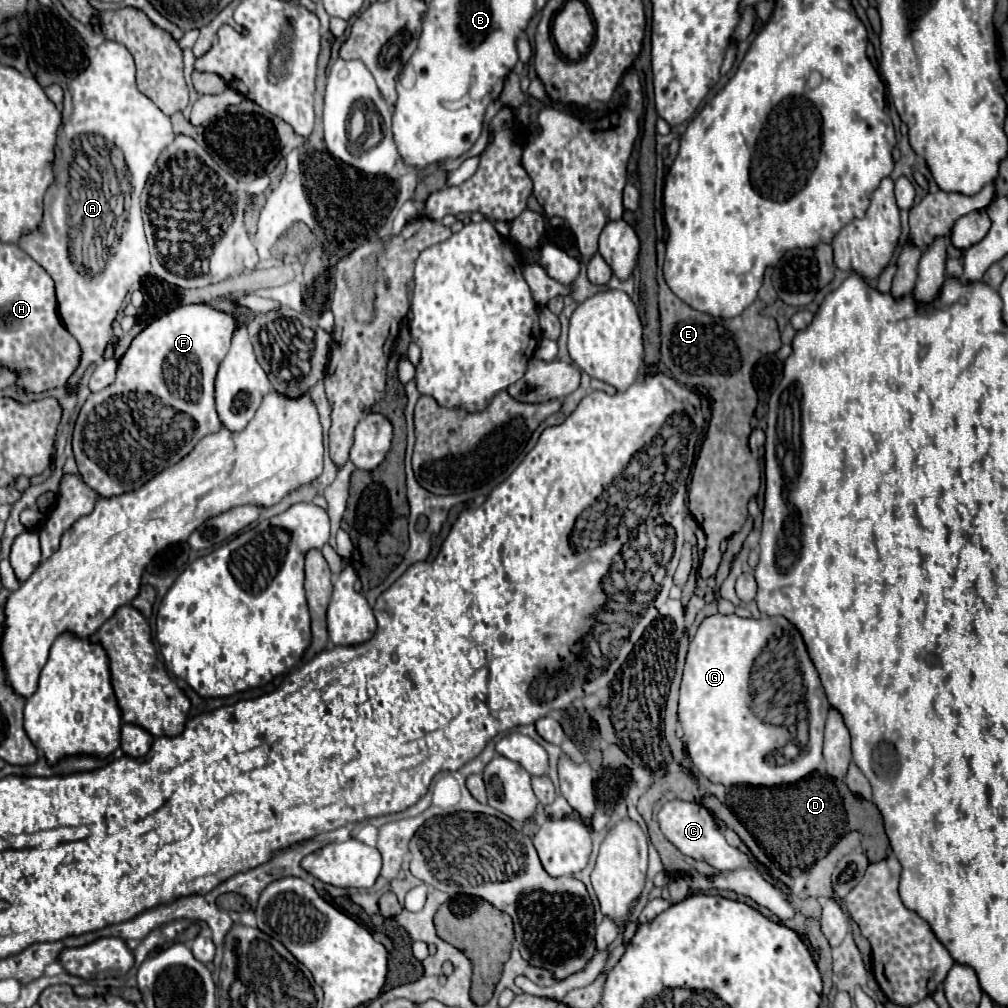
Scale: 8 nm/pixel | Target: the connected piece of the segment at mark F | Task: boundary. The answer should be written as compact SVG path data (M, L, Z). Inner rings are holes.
M184 305L168 311L164 317L146 325L118 361L116 381L98 393L90 393L80 409L74 425L72 449L84 483L100 497L116 497L130 493L148 483L154 475L186 457L194 445L208 433L222 429L222 421L214 407L214 377L218 363L230 347L236 321L228 313L220 313L210 305Z

